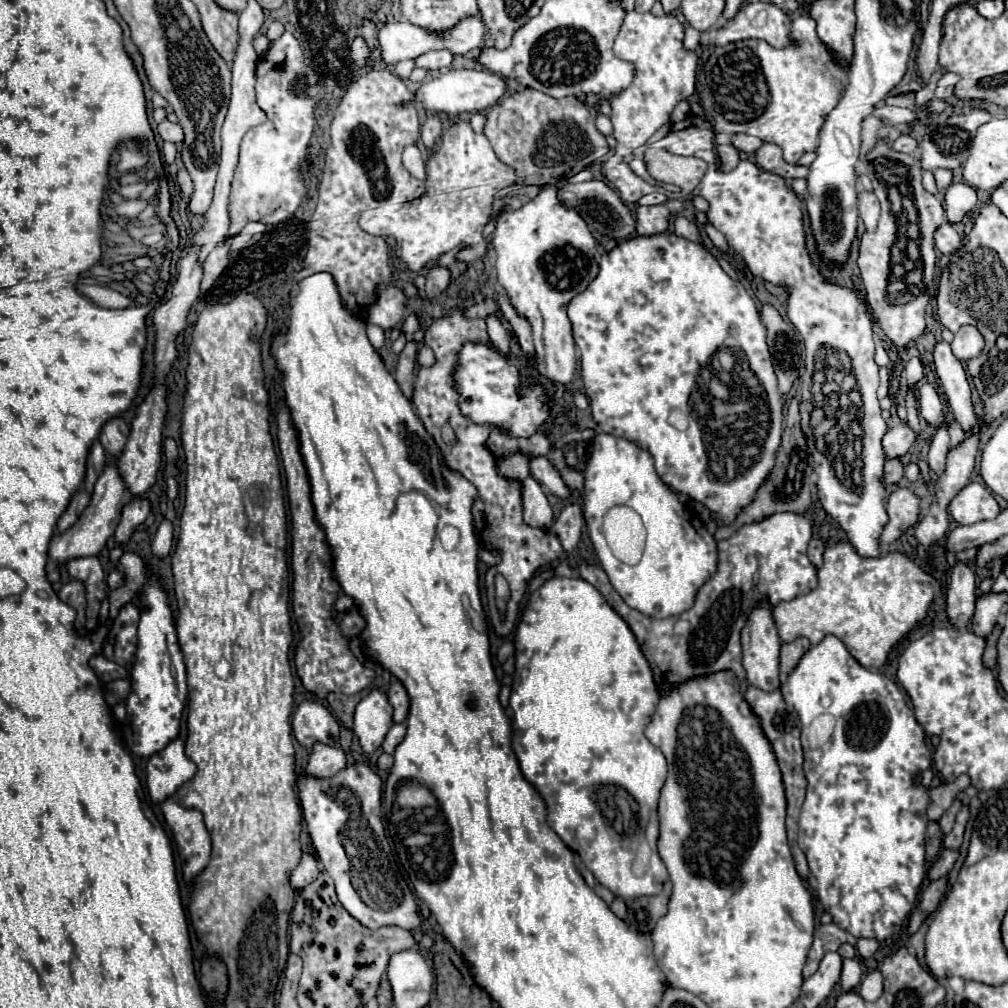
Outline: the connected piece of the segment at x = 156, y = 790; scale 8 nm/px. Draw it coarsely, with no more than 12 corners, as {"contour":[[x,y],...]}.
{"contour":[[173,739],[147,761],[153,801],[171,797],[197,767]]}

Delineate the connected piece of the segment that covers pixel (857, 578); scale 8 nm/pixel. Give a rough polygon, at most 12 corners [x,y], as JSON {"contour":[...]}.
{"contour":[[825,549],[819,585],[773,609],[781,641],[837,635],[867,669],[941,583],[899,551]]}

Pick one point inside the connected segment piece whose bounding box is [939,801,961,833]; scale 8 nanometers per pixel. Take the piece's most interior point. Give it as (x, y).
(946, 821)

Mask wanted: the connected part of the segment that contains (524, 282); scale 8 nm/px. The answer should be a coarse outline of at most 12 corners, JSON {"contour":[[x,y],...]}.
{"contour":[[555,187],[497,219],[497,281],[539,373],[573,379],[595,239]]}

